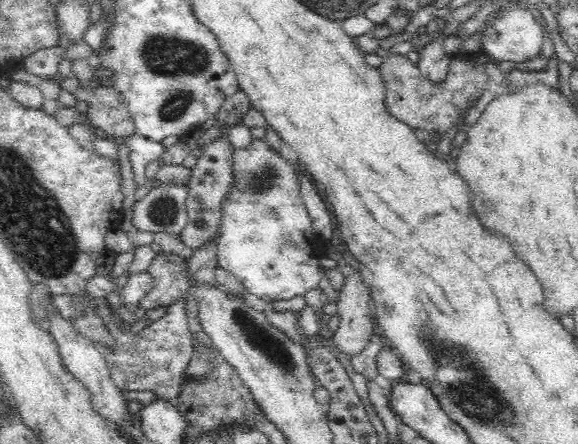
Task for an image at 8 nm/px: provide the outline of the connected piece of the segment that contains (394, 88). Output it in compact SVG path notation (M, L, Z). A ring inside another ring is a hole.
M458 52L450 56L446 79L440 83L433 83L421 74L415 64L412 64L406 56L391 54L384 58L379 66L379 72L385 83L384 105L396 119L404 122L412 129L424 129L434 135L442 137L446 131L460 121L460 117L466 114L477 104L485 89L495 88L494 81L490 80L485 72L484 65L475 64L476 56L470 53Z

